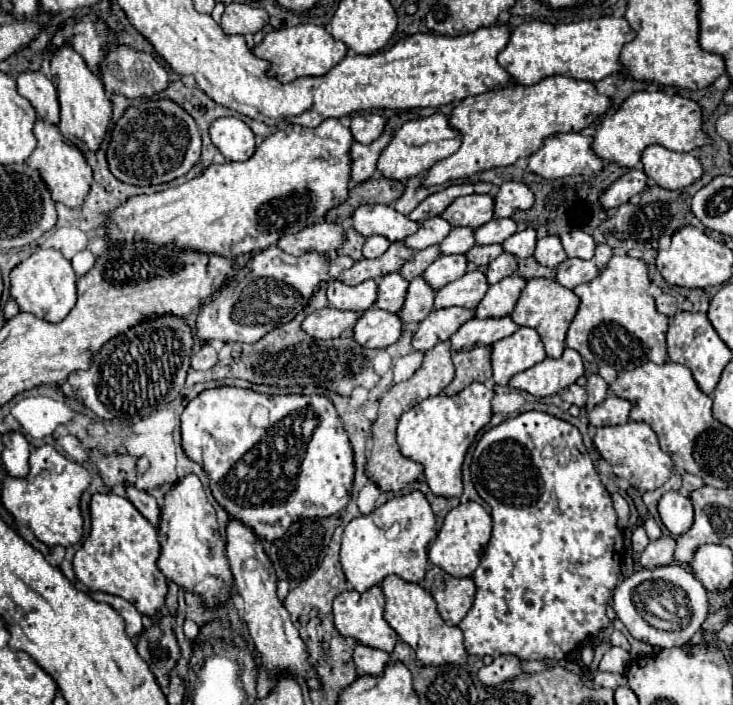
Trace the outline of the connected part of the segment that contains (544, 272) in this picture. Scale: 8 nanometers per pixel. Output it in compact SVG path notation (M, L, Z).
M527 257L527 259L519 259L519 265L517 265L517 275L531 281L535 277L543 277L543 279L551 279L555 275L555 269L549 269L549 267L543 267L539 265L533 257Z

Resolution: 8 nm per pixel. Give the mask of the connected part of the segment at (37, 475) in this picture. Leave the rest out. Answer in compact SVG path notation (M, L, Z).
M51 445L35 449L29 457L27 477L5 477L1 485L1 503L15 521L25 521L29 531L45 545L69 547L81 539L83 517L79 509L81 493L89 487L89 473L75 461L57 453Z

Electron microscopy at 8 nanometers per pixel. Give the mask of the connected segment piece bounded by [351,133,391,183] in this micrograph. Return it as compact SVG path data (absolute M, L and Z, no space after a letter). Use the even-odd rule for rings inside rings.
M383 133L377 141L373 141L369 145L353 143L353 147L351 147L351 181L353 183L367 181L375 173L377 157L389 141L391 141L391 135Z

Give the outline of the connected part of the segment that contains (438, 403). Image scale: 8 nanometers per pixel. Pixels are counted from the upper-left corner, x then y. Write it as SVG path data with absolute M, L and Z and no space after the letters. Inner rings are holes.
M471 383L459 395L435 395L415 405L399 419L397 443L403 457L413 459L425 467L425 483L433 495L451 499L461 497L461 465L469 443L491 419L491 399L493 389L487 389L483 383Z

